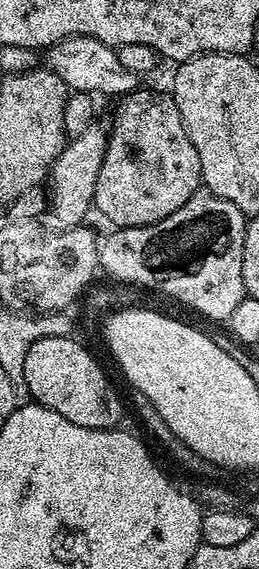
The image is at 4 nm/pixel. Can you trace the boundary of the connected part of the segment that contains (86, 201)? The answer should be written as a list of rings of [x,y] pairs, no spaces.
[[[99,122],[90,125],[78,137],[68,139],[64,144],[62,153],[54,161],[50,172],[50,215],[57,219],[61,228],[79,227],[94,207],[96,198],[96,182],[98,181],[98,169],[102,169],[102,161],[106,157],[108,148],[107,126],[100,127]]]

